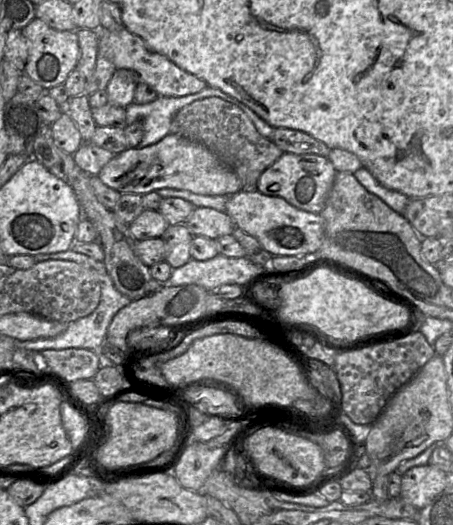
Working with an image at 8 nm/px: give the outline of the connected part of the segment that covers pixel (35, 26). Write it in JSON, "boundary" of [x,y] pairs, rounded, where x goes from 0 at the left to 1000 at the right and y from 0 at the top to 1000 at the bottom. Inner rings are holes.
{"boundary":[[[86,34],[73,36],[46,59],[62,86],[62,110],[49,139],[99,171],[139,160],[174,116],[177,90],[170,61],[117,55]]]}

